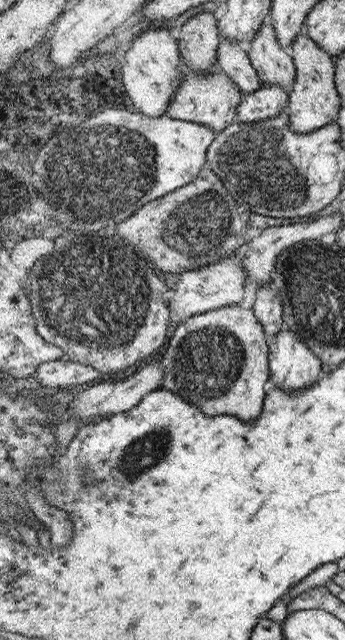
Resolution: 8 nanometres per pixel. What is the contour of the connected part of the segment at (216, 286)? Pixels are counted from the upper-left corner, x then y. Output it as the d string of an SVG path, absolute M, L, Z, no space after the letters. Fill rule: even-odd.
M243 244L232 256L219 260L216 264L204 266L201 269L193 269L179 274L179 283L177 287L172 288L169 293L169 308L177 323L181 319L203 314L204 312L220 309L229 305L237 305L245 296L245 285L248 283L248 276L242 265Z

